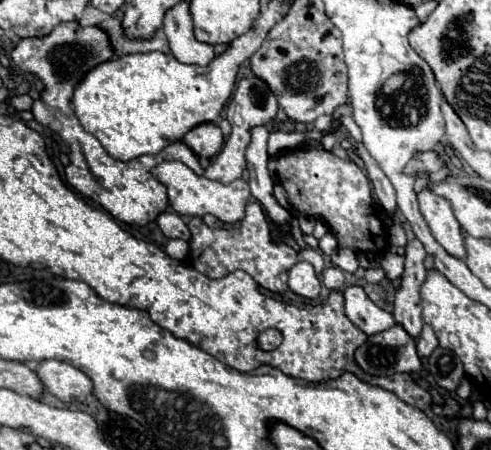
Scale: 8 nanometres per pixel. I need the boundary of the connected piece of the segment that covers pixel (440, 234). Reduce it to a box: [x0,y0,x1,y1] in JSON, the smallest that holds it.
[419,188,467,260]

